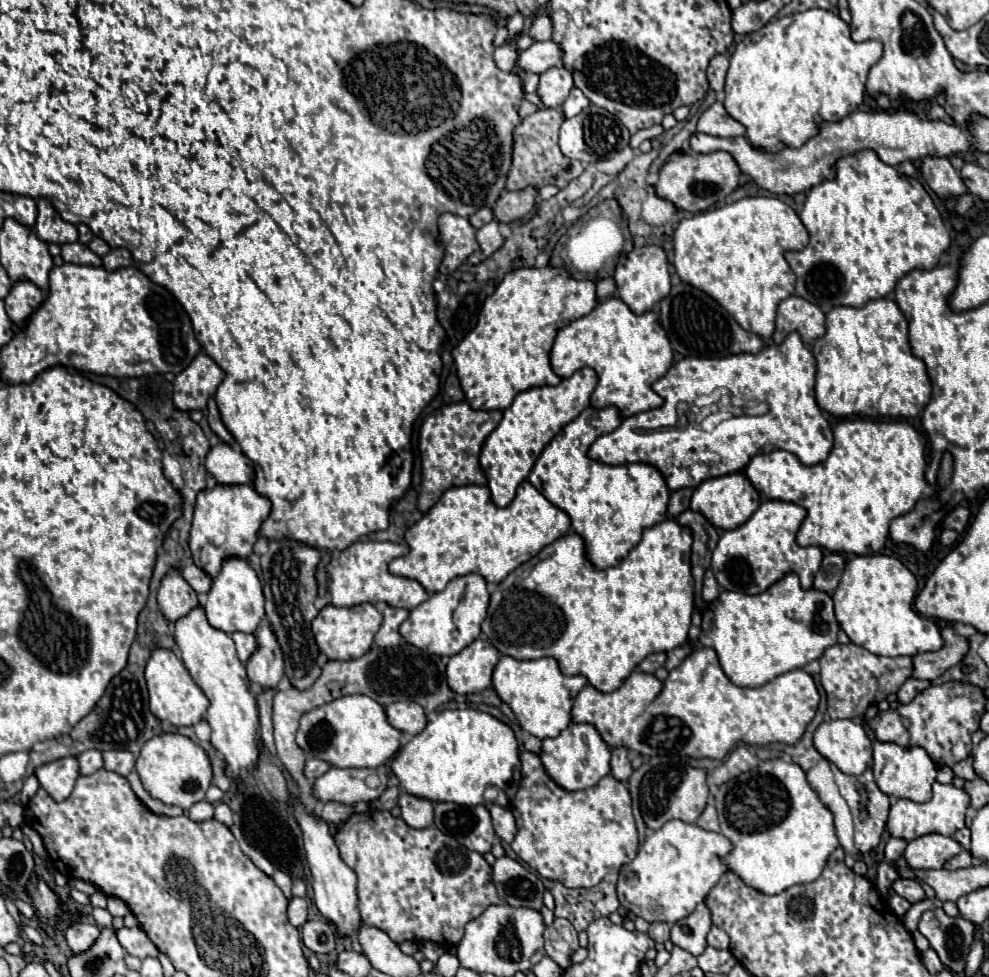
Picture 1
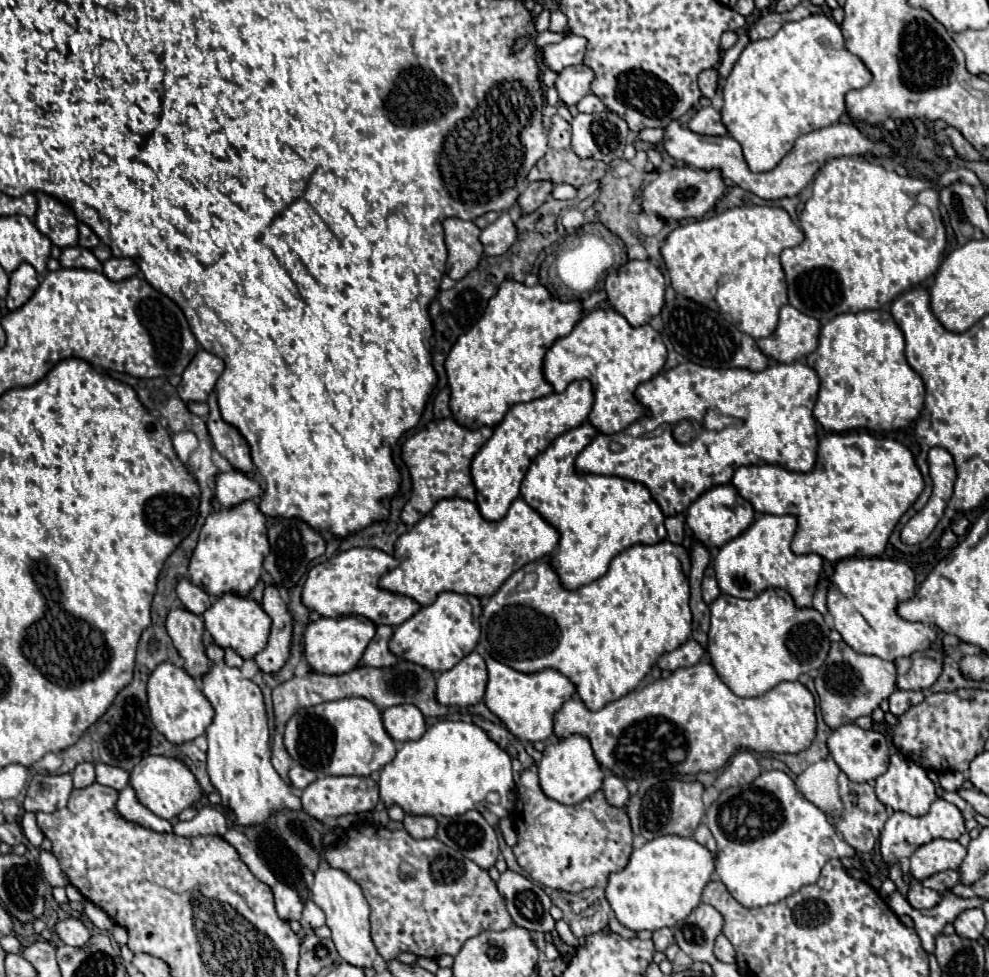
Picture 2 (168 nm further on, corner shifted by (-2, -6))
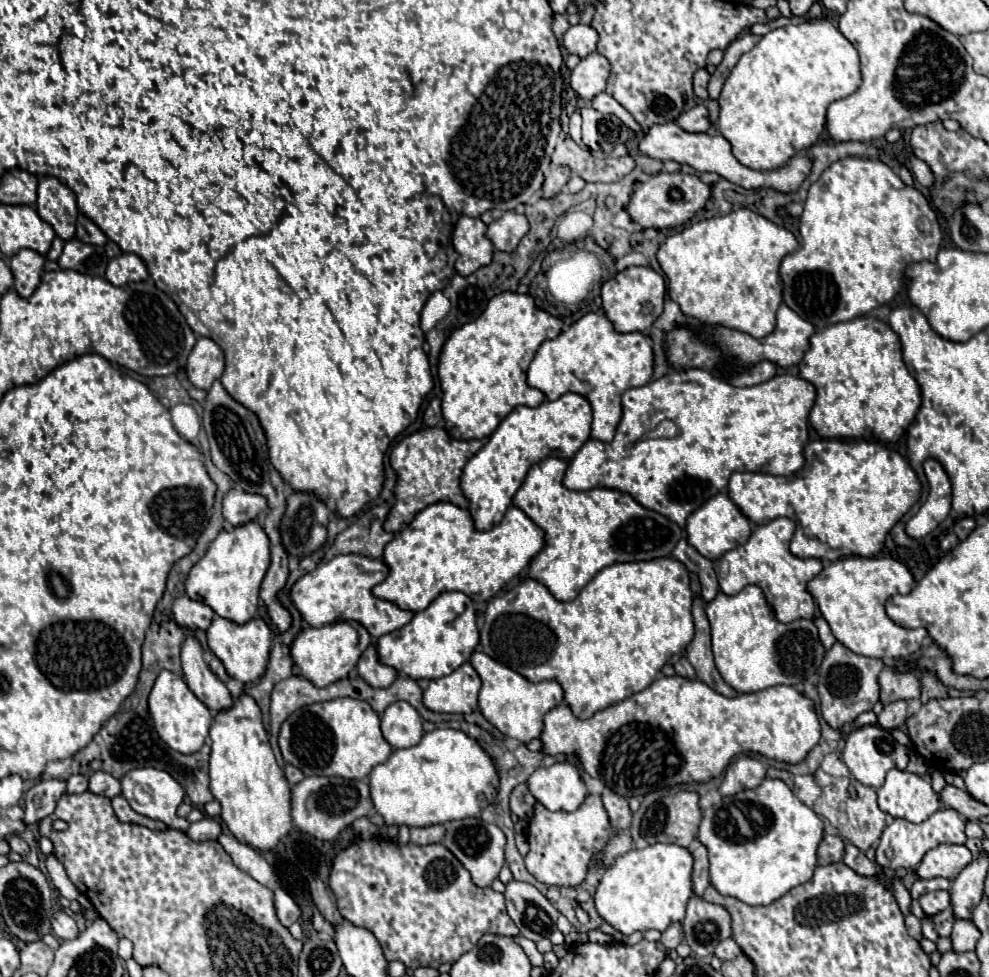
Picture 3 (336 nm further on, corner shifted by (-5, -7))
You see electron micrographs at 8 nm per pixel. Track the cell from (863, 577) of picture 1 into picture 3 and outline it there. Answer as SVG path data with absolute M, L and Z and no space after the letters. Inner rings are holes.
M852 556L828 564L816 578L808 582L808 592L818 604L818 610L828 622L836 640L848 650L870 658L908 660L914 652L918 652L922 640L928 634L924 628L908 630L894 624L886 616L884 604L894 594L908 594L912 584L914 578L908 568L894 558Z

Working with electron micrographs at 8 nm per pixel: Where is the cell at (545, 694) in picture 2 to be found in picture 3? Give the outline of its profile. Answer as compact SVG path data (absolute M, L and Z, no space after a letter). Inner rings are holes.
M474 652L470 658L472 668L478 672L482 680L480 696L478 696L478 706L484 714L484 718L494 724L504 736L518 738L520 742L530 742L532 738L540 738L542 732L542 718L548 710L564 702L564 692L558 682L546 680L546 682L530 682L518 672L510 670L508 666L492 660L484 652Z

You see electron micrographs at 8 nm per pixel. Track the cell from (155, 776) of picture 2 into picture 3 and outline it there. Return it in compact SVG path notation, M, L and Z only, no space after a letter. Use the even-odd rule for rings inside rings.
M138 768L132 772L126 772L120 780L122 786L122 796L128 800L134 812L148 816L152 820L164 822L168 828L186 832L188 830L188 820L178 818L176 810L184 800L184 788L164 770L156 768ZM136 784L146 784L152 788L152 800L150 804L138 804L132 796L132 790Z

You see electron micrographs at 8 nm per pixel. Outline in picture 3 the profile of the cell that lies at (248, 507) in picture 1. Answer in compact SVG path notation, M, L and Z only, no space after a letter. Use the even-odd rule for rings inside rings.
M258 520L232 528L230 532L222 530L218 538L210 544L206 556L192 566L186 580L186 594L192 596L192 600L204 600L204 604L208 604L218 616L224 616L226 620L232 620L236 624L246 624L258 612L258 590L268 566L270 566L270 540Z

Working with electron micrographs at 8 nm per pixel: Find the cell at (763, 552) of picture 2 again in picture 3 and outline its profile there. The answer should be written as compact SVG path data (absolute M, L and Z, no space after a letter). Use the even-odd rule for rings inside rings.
M776 518L768 524L760 524L752 530L752 536L746 544L738 546L736 550L726 552L718 560L718 572L724 570L722 576L718 576L720 590L724 594L738 594L744 586L756 584L764 592L768 604L774 610L774 616L788 624L798 618L814 618L816 604L814 598L808 594L806 584L820 574L822 562L816 558L796 558L790 554L790 540L794 536L796 524L790 518Z

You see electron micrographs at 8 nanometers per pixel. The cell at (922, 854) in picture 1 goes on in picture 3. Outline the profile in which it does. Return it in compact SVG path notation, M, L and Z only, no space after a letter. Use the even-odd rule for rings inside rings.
M940 844L940 846L936 846L924 854L922 864L916 870L916 874L920 878L942 876L942 878L954 880L970 862L972 862L972 854L966 846Z

